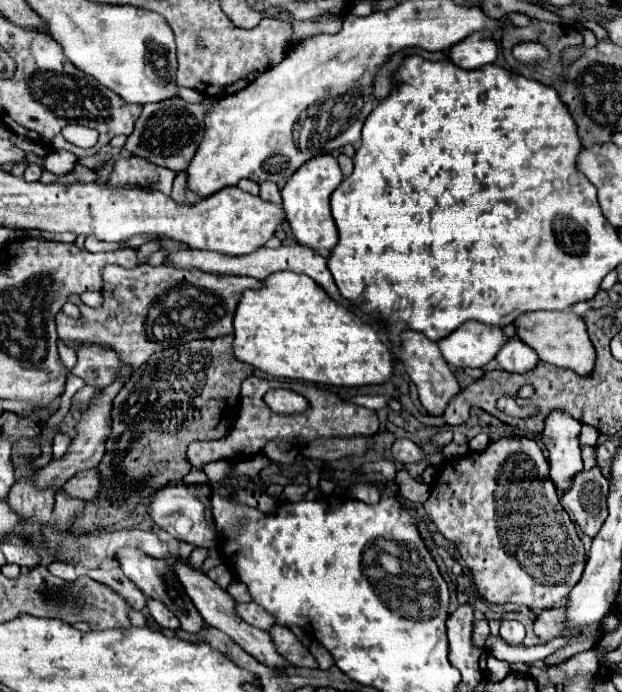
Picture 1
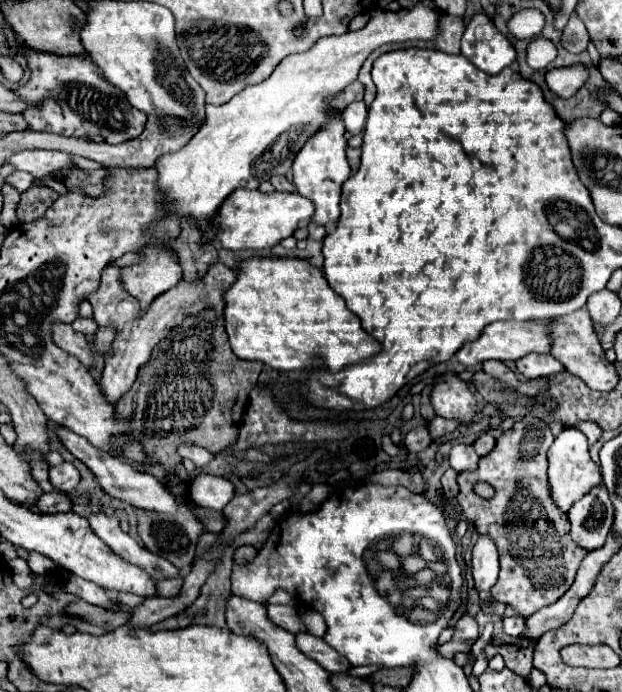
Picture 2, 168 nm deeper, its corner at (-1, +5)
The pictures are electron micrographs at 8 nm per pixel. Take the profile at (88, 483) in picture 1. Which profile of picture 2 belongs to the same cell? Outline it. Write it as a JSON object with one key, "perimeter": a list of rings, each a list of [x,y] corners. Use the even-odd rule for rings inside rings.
{"perimeter":[[[64,462],[60,466],[52,466],[50,472],[48,472],[48,476],[50,476],[52,486],[58,488],[58,490],[62,490],[62,492],[74,490],[78,486],[78,482],[80,482],[80,472],[70,462]]]}

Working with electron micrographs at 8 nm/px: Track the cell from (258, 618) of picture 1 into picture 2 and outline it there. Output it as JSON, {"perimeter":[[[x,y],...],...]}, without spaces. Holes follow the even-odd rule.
{"perimeter":[[[266,604],[266,612],[268,612],[268,618],[276,626],[280,626],[280,628],[292,632],[292,634],[304,630],[304,626],[302,626],[302,622],[300,622],[300,618],[298,618],[298,614],[296,614],[296,610],[292,606],[272,606],[272,604]]]}

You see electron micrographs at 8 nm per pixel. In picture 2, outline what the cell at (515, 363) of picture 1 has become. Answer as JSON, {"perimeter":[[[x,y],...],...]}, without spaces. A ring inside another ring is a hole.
{"perimeter":[[[526,354],[524,358],[518,358],[514,364],[518,372],[528,380],[550,376],[564,370],[564,366],[550,354]]]}

